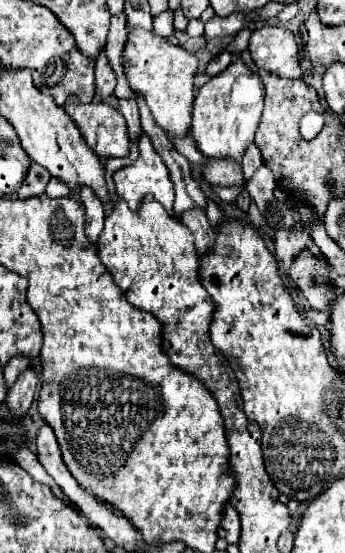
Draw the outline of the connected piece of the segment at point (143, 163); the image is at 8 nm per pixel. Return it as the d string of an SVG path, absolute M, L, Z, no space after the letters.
M141 136L137 162L131 164L131 166L125 166L125 168L121 168L121 170L117 170L117 172L113 174L113 182L115 182L117 196L123 198L133 212L139 210L143 198L153 196L159 204L163 204L163 208L165 208L169 214L173 214L175 190L173 190L173 184L171 184L171 180L169 180L169 170L165 168L161 156L157 156L157 152L155 152L155 148L153 148L153 144L151 144L151 140L149 140L147 136Z

